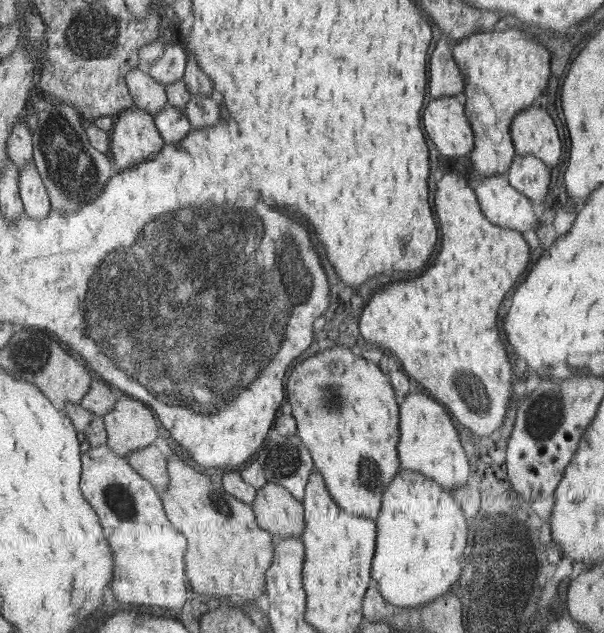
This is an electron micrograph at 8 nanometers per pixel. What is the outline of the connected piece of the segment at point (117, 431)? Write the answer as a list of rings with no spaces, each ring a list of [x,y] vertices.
[[[122,396],[116,409],[104,418],[108,433],[108,445],[119,455],[127,458],[133,451],[145,449],[157,441],[159,425],[157,419],[142,401]]]

